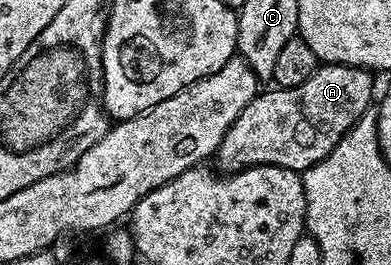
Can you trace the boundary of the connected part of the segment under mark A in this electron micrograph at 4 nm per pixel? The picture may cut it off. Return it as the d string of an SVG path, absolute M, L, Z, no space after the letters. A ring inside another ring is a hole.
M325 63L319 65L318 70L296 88L273 87L268 91L261 91L236 118L225 133L224 140L218 145L214 155L214 161L219 166L217 169L227 174L238 173L249 167L276 166L305 173L306 169L330 155L356 120L371 109L370 102L374 94L372 78L373 73L361 66Z

